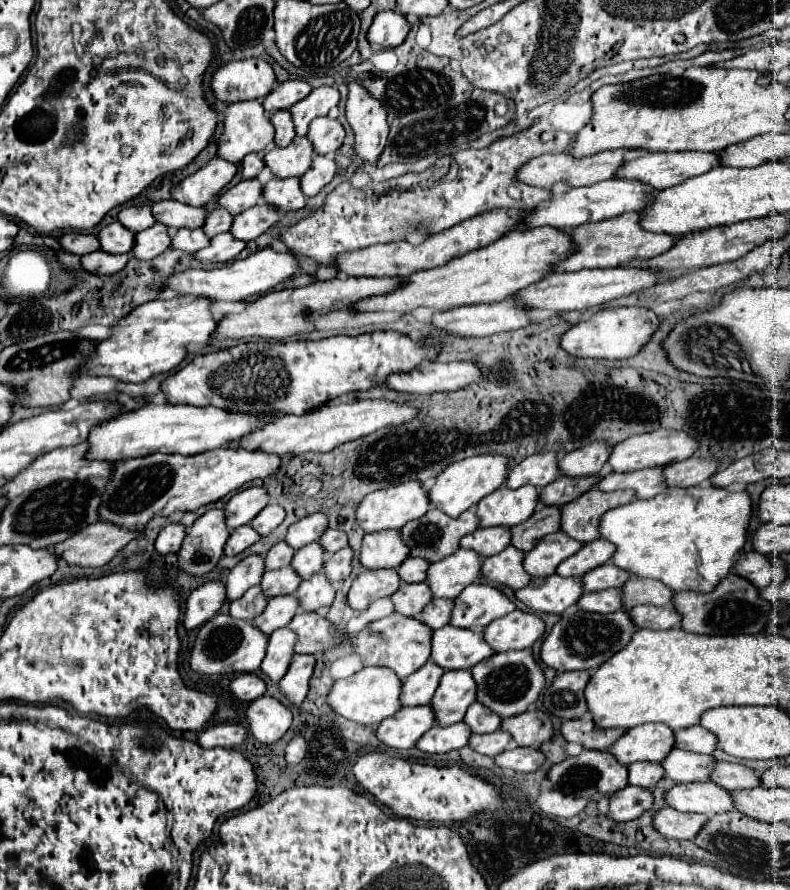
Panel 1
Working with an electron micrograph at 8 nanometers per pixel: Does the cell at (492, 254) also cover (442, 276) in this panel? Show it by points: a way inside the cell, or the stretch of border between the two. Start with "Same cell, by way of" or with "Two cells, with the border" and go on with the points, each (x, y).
Same cell, by way of (495, 261)

